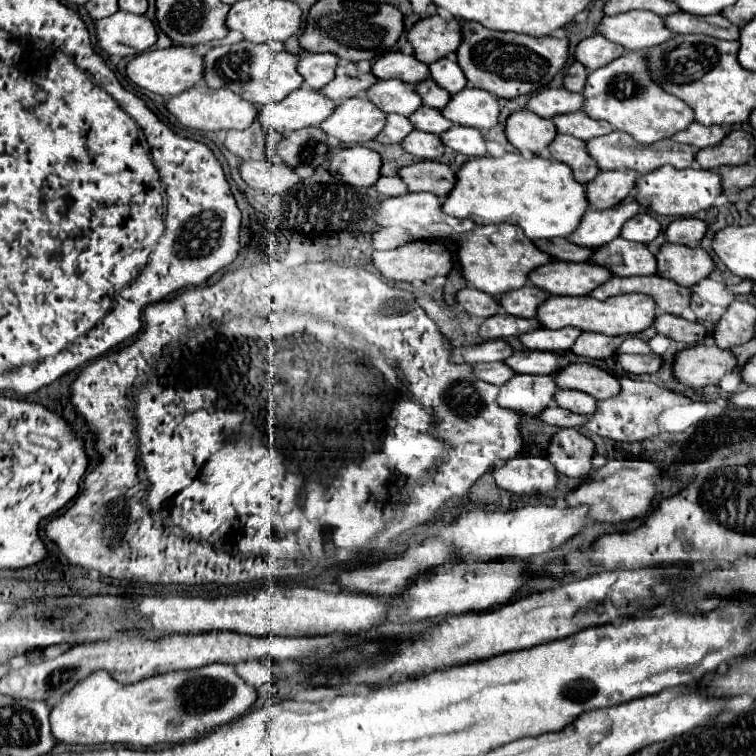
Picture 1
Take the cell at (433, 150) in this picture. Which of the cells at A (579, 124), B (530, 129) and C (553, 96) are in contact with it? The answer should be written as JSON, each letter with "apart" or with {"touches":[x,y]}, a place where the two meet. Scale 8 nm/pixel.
{"A":"apart","B":"apart","C":"apart"}

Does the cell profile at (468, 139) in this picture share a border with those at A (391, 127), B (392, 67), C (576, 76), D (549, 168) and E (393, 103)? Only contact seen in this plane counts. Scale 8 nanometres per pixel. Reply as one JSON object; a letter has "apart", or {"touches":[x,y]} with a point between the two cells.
{"A":"apart","B":"apart","C":"apart","D":{"touches":[478,156]},"E":"apart"}

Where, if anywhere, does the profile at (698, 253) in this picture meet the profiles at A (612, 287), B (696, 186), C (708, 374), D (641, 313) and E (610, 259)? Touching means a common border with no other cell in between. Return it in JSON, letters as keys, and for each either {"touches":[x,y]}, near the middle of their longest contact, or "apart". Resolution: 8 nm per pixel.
{"A":{"touches":[672,281]},"B":"apart","C":"apart","D":"apart","E":{"touches":[656,264]}}

